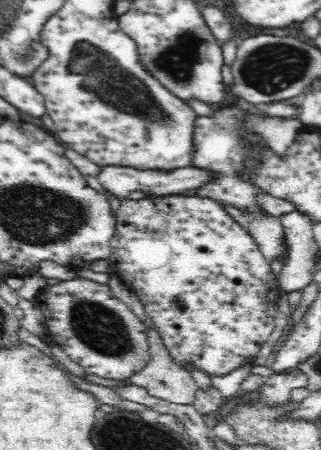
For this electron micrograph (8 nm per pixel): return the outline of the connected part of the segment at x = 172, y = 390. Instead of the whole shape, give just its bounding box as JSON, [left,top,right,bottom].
[82,327,199,405]

